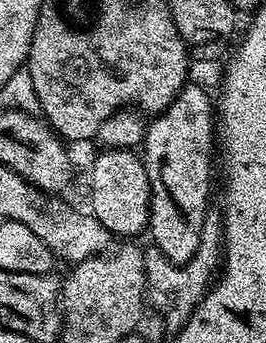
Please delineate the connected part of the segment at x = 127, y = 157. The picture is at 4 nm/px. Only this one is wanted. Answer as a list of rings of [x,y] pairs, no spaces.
[[[103,149],[98,152],[100,155],[91,163],[91,207],[89,206],[90,214],[95,216],[97,221],[101,221],[101,225],[105,225],[105,229],[112,237],[119,235],[139,235],[148,230],[151,221],[151,186],[149,185],[149,177],[147,170],[143,164],[142,158],[134,150],[131,149]]]

